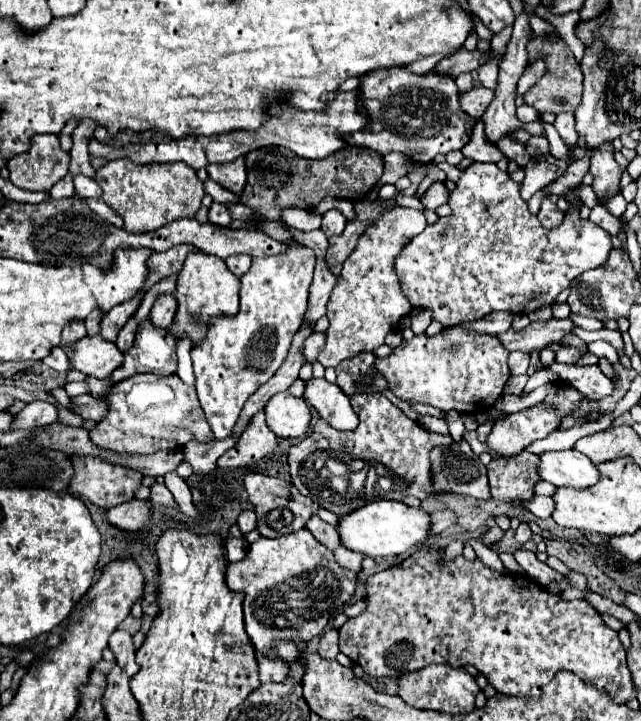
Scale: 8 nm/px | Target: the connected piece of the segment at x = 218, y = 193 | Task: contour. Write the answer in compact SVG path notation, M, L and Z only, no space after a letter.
M206 179L206 181L204 181L204 189L206 189L206 193L208 193L214 201L218 201L218 203L234 203L234 201L238 201L236 195L228 193L224 187L220 187L220 185L218 185L216 181L212 181L212 179Z

